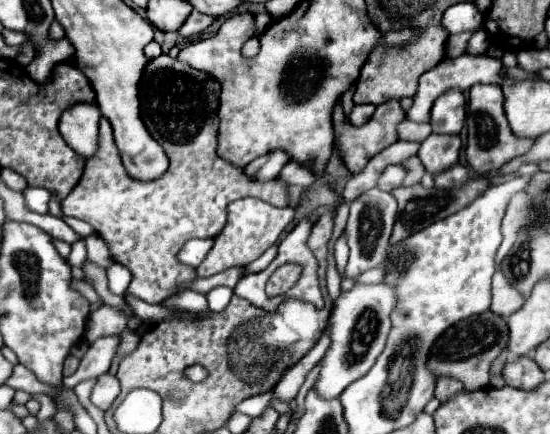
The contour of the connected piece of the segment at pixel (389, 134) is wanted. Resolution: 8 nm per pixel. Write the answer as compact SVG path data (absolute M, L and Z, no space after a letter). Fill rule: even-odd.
M387 100L385 104L379 104L375 114L363 124L353 126L345 120L339 106L333 108L333 130L335 130L335 148L339 152L339 158L347 166L349 172L359 172L377 152L389 148L389 144L397 142L397 124L405 118L403 108L399 106L399 100Z

